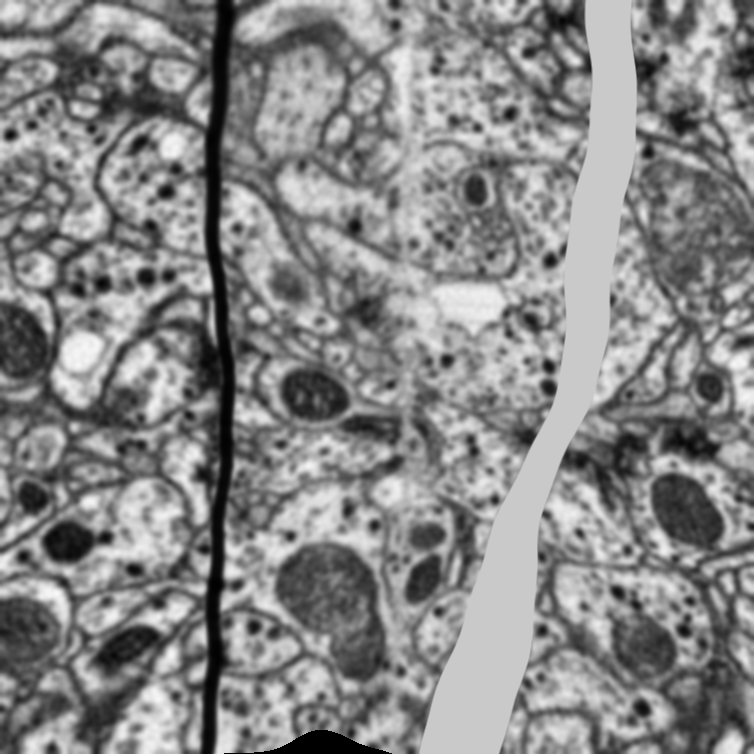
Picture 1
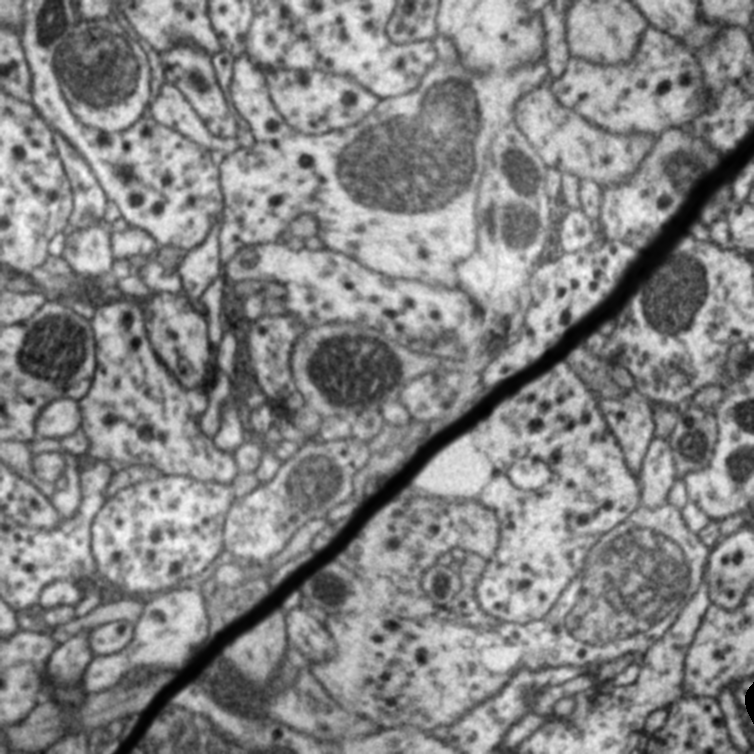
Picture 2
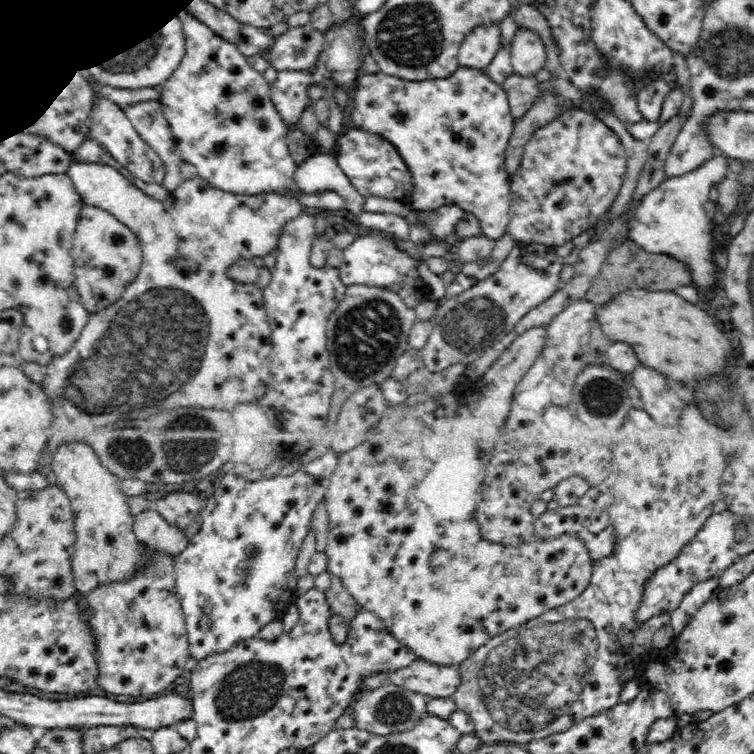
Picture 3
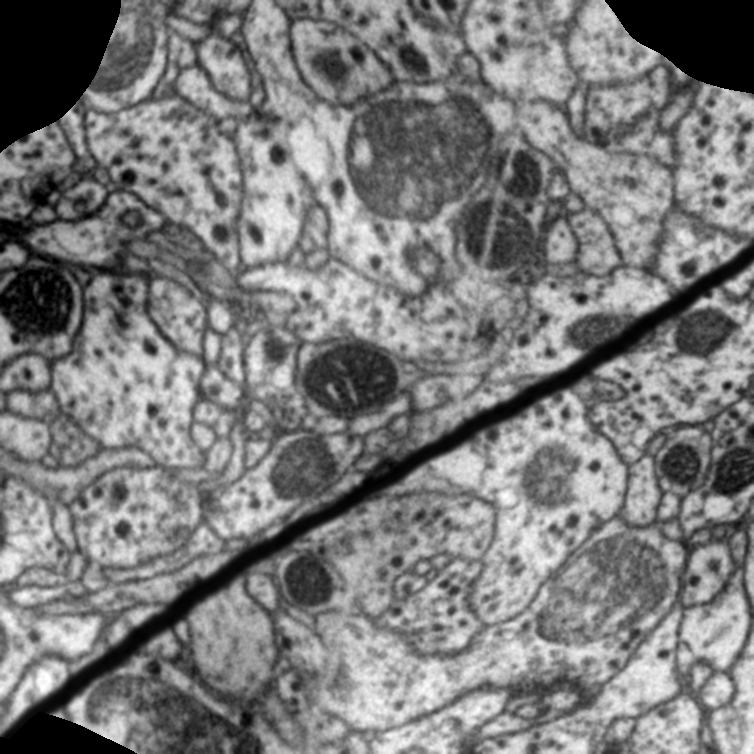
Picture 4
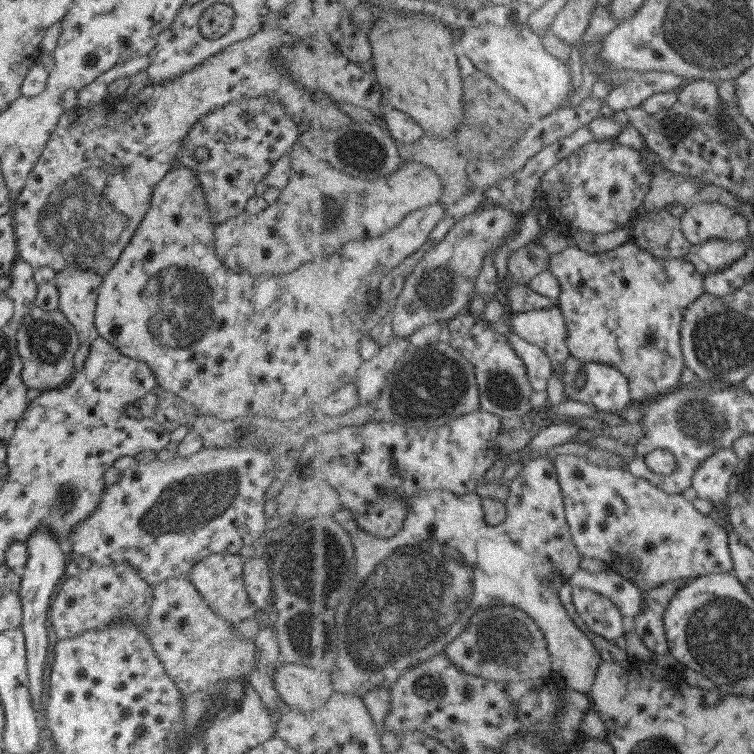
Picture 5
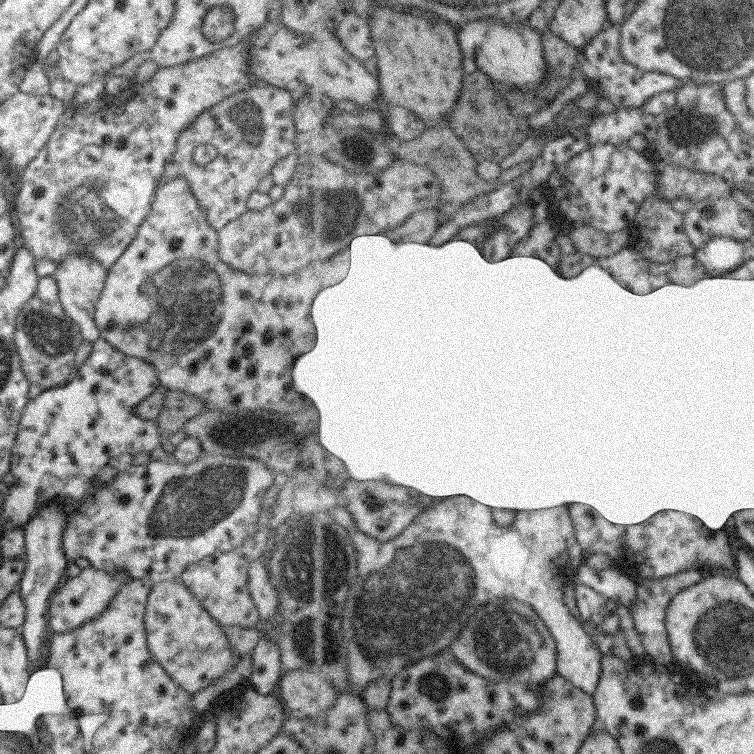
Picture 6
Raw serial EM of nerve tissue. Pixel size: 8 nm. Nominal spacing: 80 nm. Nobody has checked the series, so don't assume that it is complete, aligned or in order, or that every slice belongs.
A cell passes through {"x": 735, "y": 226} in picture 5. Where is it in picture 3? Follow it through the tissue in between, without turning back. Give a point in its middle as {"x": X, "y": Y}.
{"x": 527, "y": 53}

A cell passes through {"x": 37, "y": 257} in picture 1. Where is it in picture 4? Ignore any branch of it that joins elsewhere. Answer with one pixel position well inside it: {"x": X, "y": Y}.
{"x": 31, "y": 371}

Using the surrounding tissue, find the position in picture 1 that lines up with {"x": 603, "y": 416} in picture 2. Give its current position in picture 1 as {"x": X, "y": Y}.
{"x": 618, "y": 386}

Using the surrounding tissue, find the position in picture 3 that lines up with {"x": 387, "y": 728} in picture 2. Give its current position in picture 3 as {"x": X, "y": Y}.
{"x": 722, "y": 470}

